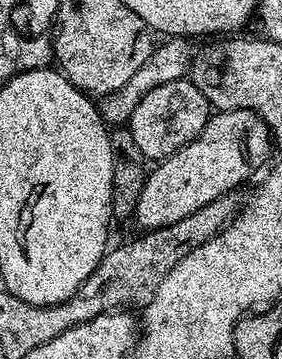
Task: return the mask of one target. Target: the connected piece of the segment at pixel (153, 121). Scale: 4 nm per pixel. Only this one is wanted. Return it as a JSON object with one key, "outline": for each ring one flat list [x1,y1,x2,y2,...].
{"outline":[[187,78,175,79,173,83,158,85,158,89,150,89,142,101,138,101,138,109,129,117,126,124,137,143,142,149,144,158,149,161,159,161,168,155,173,155,182,149,208,124,210,108,206,97]]}

